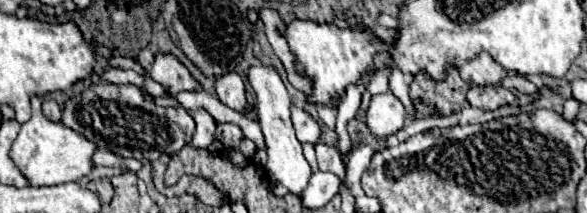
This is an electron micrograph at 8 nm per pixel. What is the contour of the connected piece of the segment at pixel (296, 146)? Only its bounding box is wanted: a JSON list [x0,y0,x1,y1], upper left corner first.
[249,66,311,194]

